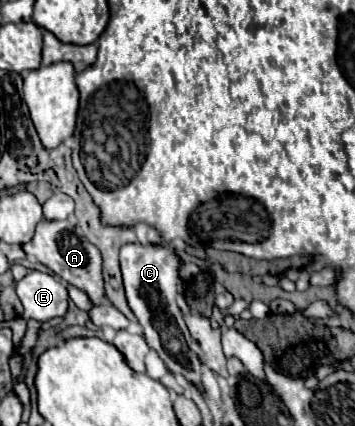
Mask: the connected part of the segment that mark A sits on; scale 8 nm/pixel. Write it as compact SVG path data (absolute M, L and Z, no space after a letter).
M69 219L65 221L41 221L35 229L33 239L23 245L23 251L27 253L27 257L35 257L39 263L43 263L45 267L49 267L55 275L59 275L61 279L65 279L67 283L75 285L77 289L85 291L87 297L91 299L91 309L89 309L89 319L97 325L97 327L113 327L113 329L127 329L129 321L127 317L117 311L111 303L107 303L105 297L105 279L103 279L103 259L101 259L101 251L89 243L83 235L79 237L77 233L77 225Z

